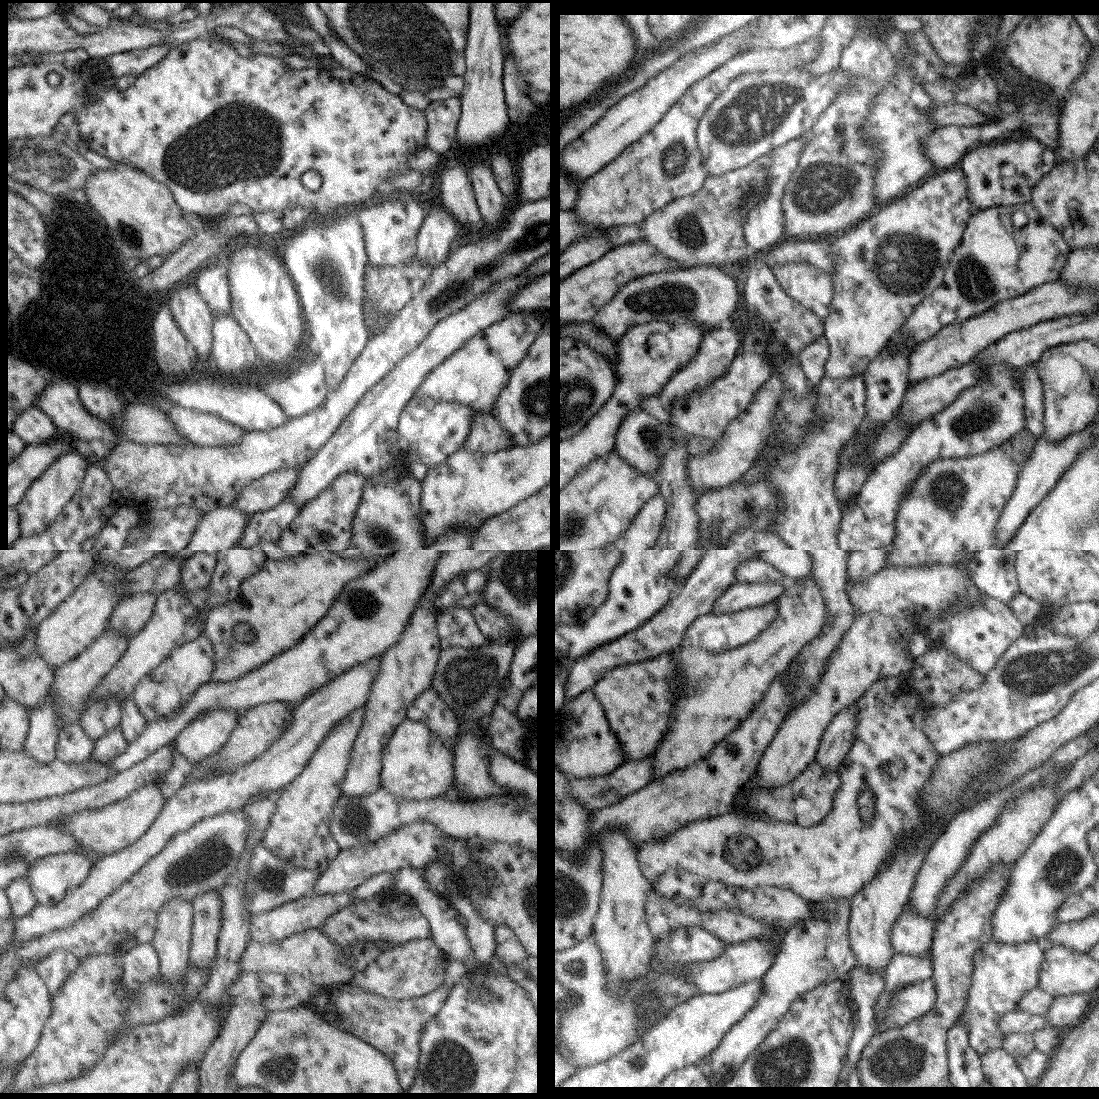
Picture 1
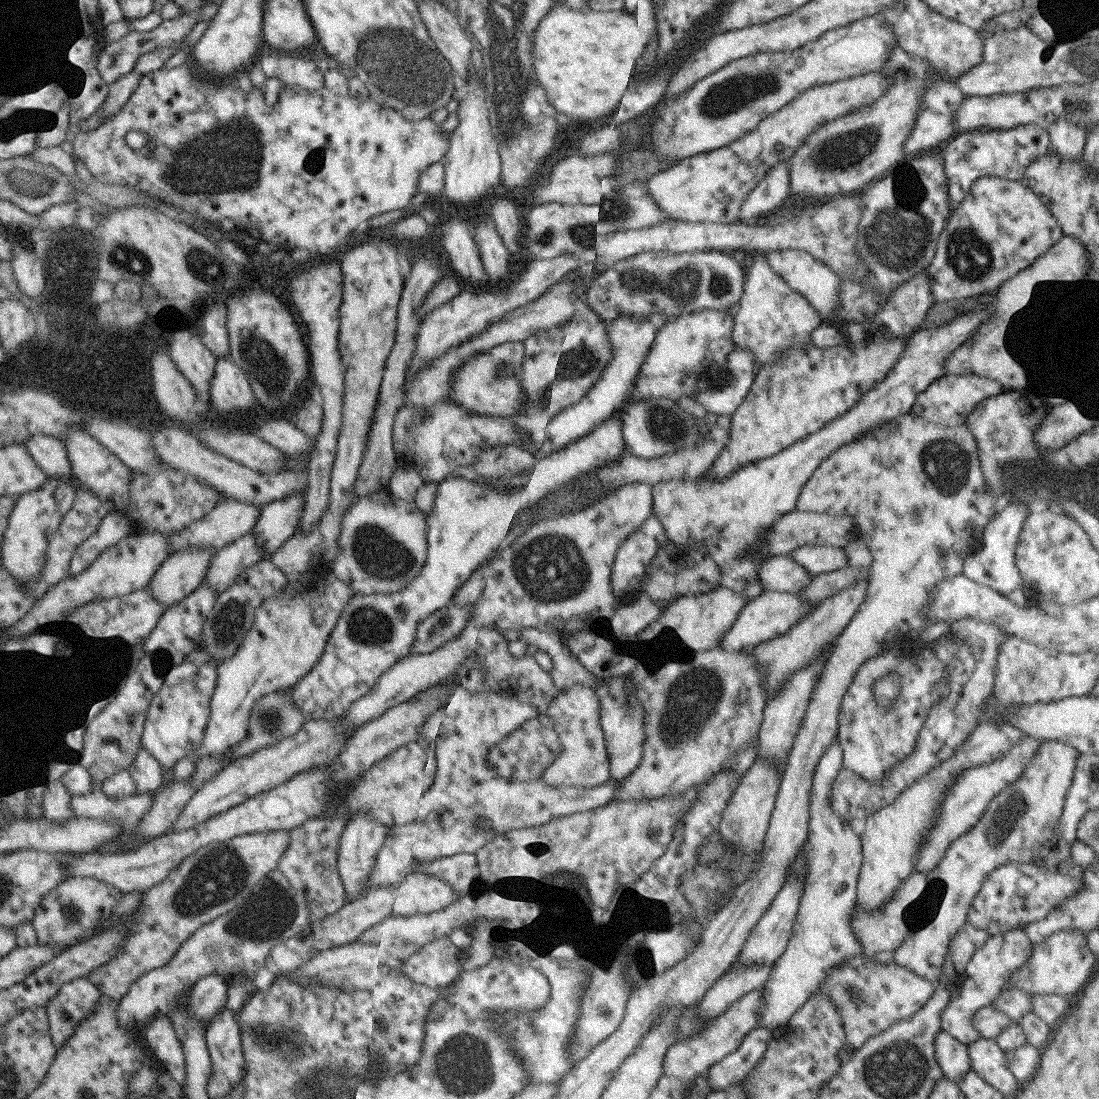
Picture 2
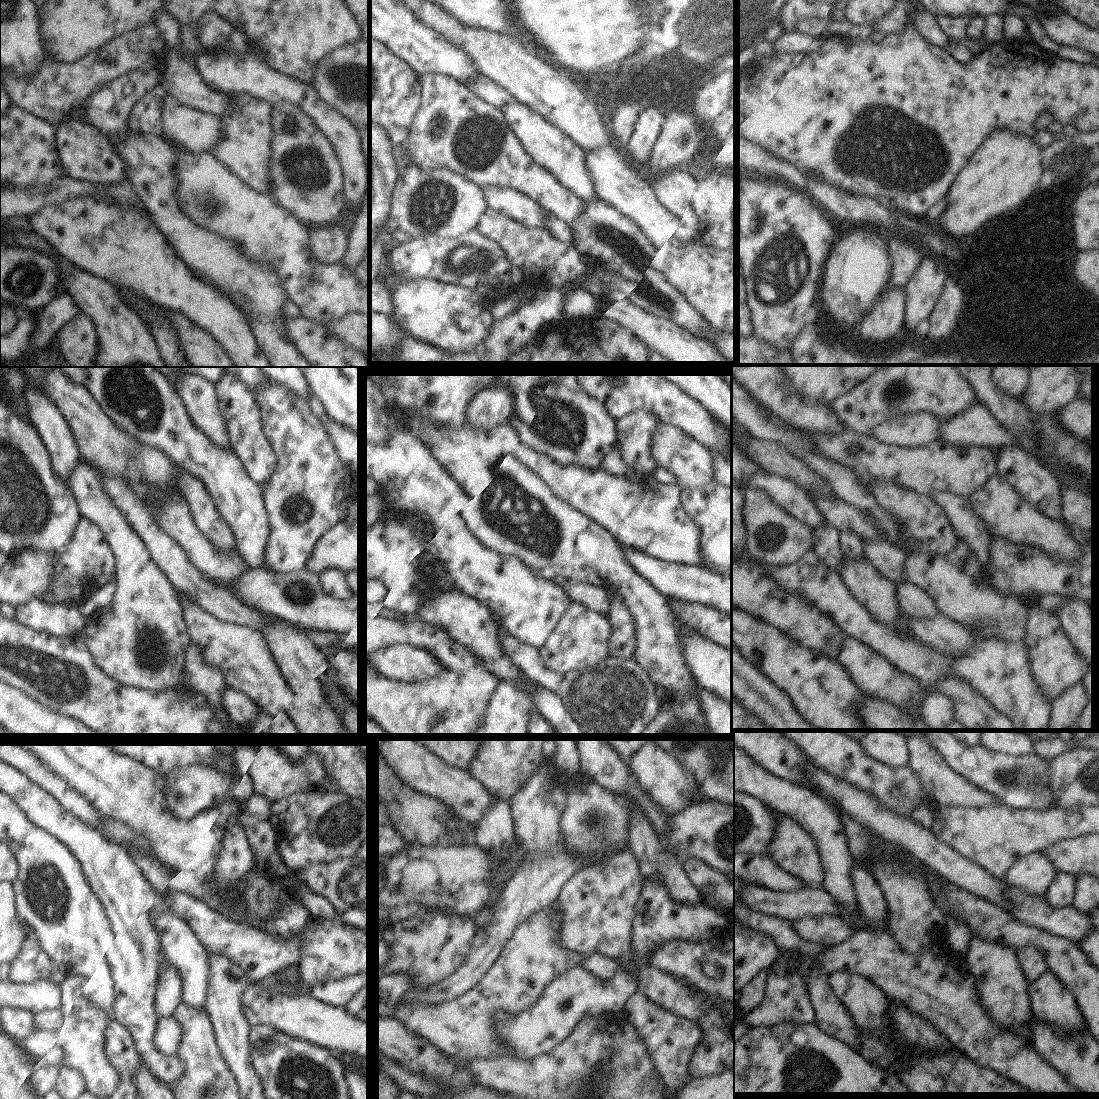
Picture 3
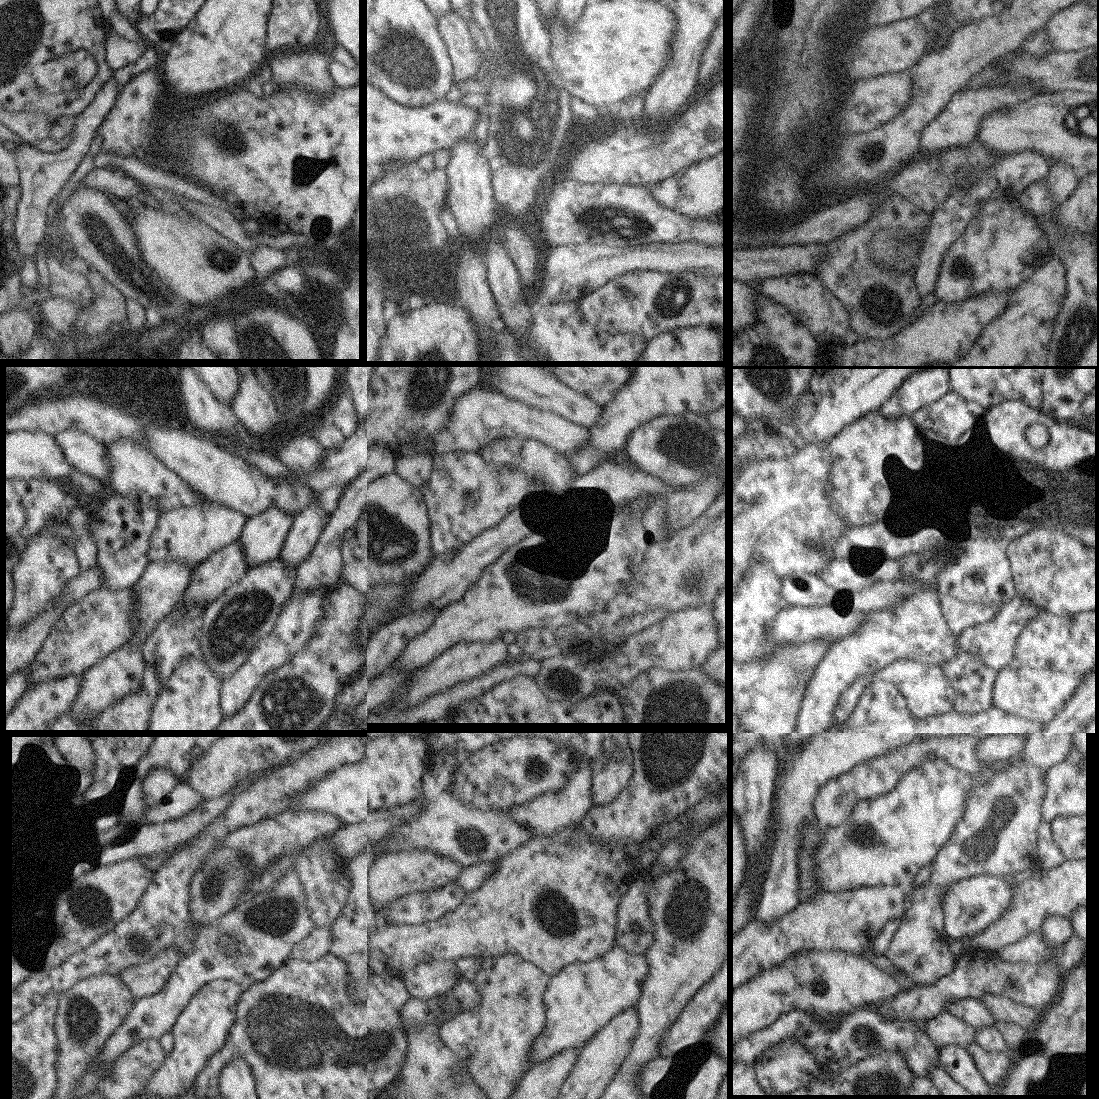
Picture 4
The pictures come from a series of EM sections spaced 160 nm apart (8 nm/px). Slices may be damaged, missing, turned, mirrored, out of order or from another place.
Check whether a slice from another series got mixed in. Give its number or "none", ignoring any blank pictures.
none

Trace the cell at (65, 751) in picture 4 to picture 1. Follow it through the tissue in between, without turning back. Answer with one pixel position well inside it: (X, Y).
(25, 674)

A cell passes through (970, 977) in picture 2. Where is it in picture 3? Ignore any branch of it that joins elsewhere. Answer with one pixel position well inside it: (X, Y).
(77, 1026)

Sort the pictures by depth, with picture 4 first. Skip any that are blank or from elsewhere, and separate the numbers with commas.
4, 2, 1, 3

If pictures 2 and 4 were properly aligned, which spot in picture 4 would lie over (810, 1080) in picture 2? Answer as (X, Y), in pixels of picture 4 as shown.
(792, 1089)

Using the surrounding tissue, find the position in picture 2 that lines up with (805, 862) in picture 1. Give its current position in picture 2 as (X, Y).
(804, 861)

